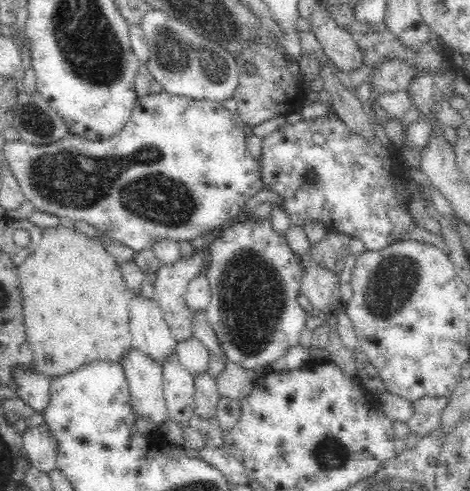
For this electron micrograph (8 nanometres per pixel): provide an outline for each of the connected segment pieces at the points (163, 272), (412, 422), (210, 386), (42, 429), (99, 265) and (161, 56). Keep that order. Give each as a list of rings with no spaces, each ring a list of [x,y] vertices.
[[[204,249],[195,250],[195,252],[188,258],[180,257],[174,264],[162,265],[156,272],[156,281],[154,283],[154,289],[152,298],[154,303],[158,305],[158,308],[164,313],[164,320],[170,327],[170,332],[173,337],[178,340],[186,340],[192,337],[194,326],[194,313],[185,301],[185,292],[188,283],[198,272],[203,271],[205,266]]]
[[[440,396],[440,397],[428,397],[416,400],[413,403],[413,416],[405,424],[410,428],[410,433],[419,437],[426,435],[432,431],[436,431],[440,428],[442,422],[442,412],[450,406],[450,397]]]
[[[208,373],[195,376],[195,415],[204,421],[210,421],[212,418],[218,418],[218,403],[221,397],[218,391],[218,385],[214,377]]]
[[[45,422],[28,427],[22,434],[25,457],[40,472],[49,473],[56,468],[57,440]]]
[[[70,222],[42,227],[40,235],[40,244],[17,266],[27,340],[34,351],[32,369],[50,378],[72,372],[94,360],[120,361],[133,348],[129,327],[129,304],[133,292],[122,277],[118,261],[106,251],[100,240],[89,238]]]
[[[154,9],[145,13],[140,25],[149,49],[145,69],[151,72],[164,91],[194,100],[216,102],[234,96],[239,83],[237,64],[235,58],[217,43],[196,33],[186,24],[170,18],[166,13]]]

